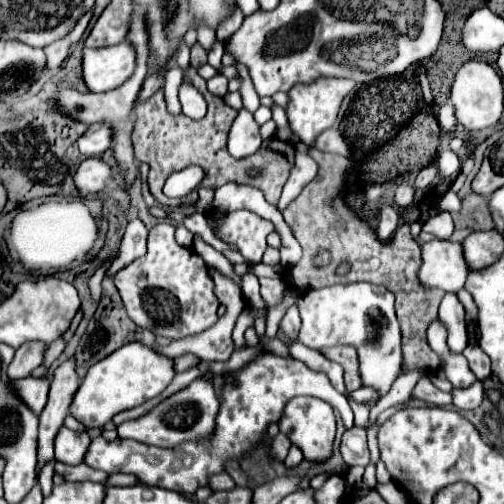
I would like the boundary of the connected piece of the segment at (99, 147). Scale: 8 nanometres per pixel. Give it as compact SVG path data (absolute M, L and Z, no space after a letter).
M105 123L89 125L87 131L77 139L77 149L85 157L99 157L111 147L111 129Z

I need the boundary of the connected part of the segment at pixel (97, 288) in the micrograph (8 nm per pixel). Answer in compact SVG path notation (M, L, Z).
M115 255L109 257L107 263L103 263L103 265L91 275L91 279L89 279L89 291L91 291L91 297L95 299L95 303L99 303L99 297L101 297L101 281L103 281L103 277L105 277L105 271L107 271L107 265L109 265L111 259L115 259Z

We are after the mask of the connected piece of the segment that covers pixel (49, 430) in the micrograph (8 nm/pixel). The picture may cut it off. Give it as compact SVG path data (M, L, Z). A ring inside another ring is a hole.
M71 357L55 369L47 405L39 415L39 449L41 449L41 453L37 455L39 465L53 459L53 437L57 435L69 413L69 405L77 387L79 377L75 371L75 361Z

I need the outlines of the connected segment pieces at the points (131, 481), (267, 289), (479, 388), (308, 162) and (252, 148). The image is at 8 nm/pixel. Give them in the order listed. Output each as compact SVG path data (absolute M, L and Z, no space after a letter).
M116 473L111 474L105 481L106 487L113 487L113 486L131 486L135 485L139 482L138 478L132 474L124 474L124 473Z
M261 277L259 283L261 283L261 295L263 295L263 299L267 301L269 307L281 301L283 291L285 291L283 279L267 279L267 277Z
M475 381L473 385L463 387L463 389L457 389L455 387L451 391L451 397L453 397L453 405L457 409L475 409L483 401L483 383L481 381Z
M299 143L297 147L297 155L295 155L295 165L291 169L291 175L283 187L283 193L281 193L281 199L277 203L277 209L283 211L301 191L303 187L315 179L317 175L317 163L307 155L307 145Z
M239 109L227 137L227 151L235 157L249 157L261 147L259 125L247 109Z

